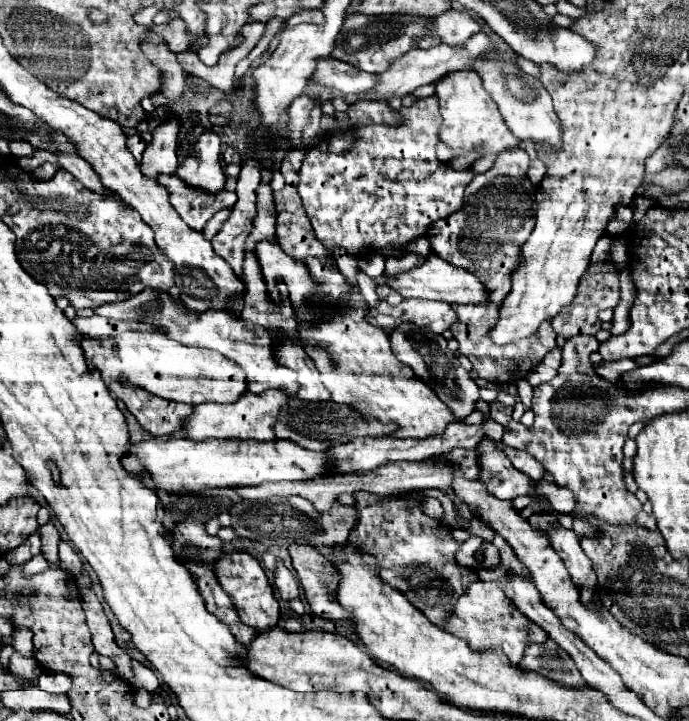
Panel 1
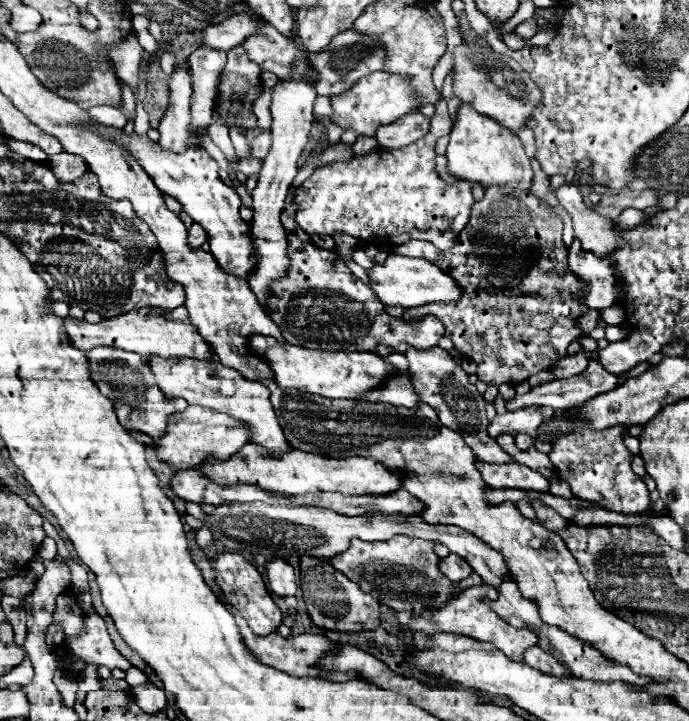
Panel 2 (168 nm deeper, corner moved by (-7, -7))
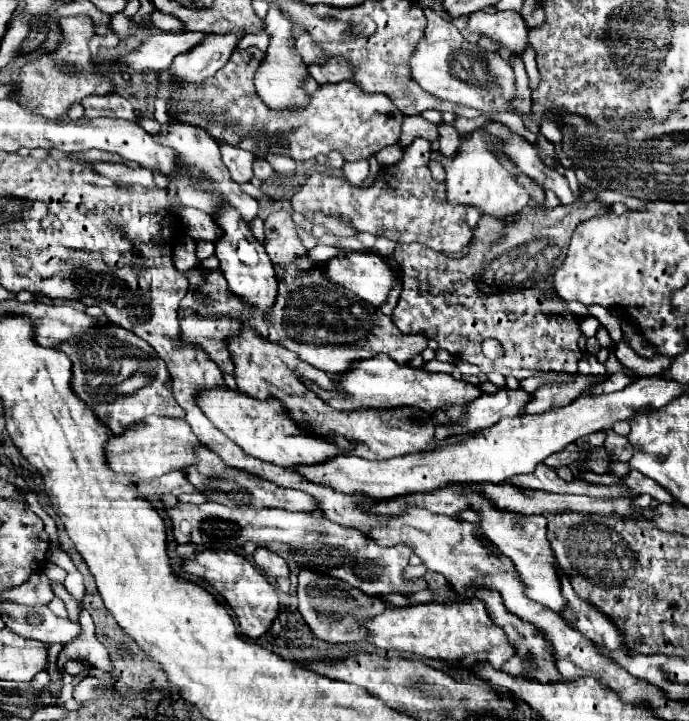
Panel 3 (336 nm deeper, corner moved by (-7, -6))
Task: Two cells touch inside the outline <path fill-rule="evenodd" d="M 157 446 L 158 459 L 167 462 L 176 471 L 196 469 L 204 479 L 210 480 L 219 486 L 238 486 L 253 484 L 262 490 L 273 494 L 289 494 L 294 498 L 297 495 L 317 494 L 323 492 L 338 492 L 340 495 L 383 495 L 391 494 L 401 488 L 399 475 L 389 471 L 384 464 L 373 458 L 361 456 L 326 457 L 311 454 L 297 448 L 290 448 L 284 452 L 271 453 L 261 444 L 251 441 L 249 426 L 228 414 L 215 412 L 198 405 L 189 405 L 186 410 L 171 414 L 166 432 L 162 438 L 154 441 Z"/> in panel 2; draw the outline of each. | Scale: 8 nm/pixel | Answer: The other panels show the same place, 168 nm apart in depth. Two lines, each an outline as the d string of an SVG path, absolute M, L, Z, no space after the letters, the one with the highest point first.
M189 405L186 410L171 414L166 432L162 438L154 441L157 446L158 459L167 462L176 471L194 469L202 459L217 456L229 458L239 452L251 441L249 426L228 414L215 412L198 405Z
M252 441L229 458L208 456L202 459L200 464L194 466L194 469L201 472L204 479L219 486L253 484L273 494L289 494L292 498L297 495L323 492L338 492L340 495L347 496L383 495L396 493L401 488L399 475L392 473L389 468L384 467L384 464L373 458L326 457L297 448L290 448L275 454L267 451L261 444Z

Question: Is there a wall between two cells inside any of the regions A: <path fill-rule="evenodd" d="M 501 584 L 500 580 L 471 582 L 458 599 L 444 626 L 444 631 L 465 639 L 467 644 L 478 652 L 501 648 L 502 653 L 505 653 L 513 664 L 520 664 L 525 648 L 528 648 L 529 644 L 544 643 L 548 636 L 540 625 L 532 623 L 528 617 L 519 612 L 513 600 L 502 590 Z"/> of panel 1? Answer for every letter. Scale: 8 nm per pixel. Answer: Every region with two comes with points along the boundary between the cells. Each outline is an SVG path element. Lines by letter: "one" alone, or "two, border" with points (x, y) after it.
A: one

